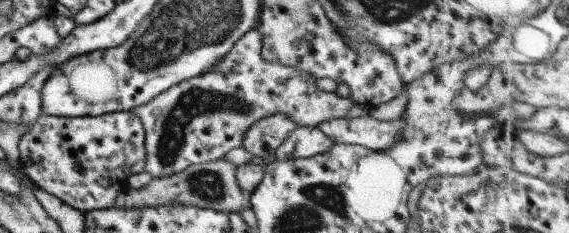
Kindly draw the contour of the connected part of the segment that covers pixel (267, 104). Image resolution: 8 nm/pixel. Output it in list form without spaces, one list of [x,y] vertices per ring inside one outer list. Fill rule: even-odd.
[[[255,29],[249,30],[234,42],[224,57],[216,63],[213,71],[208,70],[208,72],[204,72],[204,74],[198,75],[197,77],[182,80],[182,82],[180,81],[180,84],[178,84],[176,88],[172,88],[172,90],[170,90],[170,94],[174,96],[174,102],[172,102],[172,96],[170,96],[170,98],[166,98],[166,92],[162,91],[160,96],[153,96],[147,103],[139,104],[138,106],[132,107],[129,110],[132,114],[135,114],[139,118],[139,121],[142,124],[142,129],[145,133],[144,150],[146,161],[143,170],[144,172],[151,174],[153,177],[163,177],[180,172],[191,164],[200,164],[221,158],[225,152],[241,146],[242,137],[246,134],[246,132],[248,132],[248,126],[254,125],[257,123],[257,120],[274,113],[284,113],[285,115],[288,115],[291,118],[291,121],[294,121],[294,124],[297,126],[314,127],[321,122],[330,119],[342,118],[347,113],[347,110],[353,105],[351,98],[338,97],[336,94],[327,94],[324,91],[320,91],[318,87],[313,84],[316,78],[311,76],[309,72],[301,72],[301,68],[284,66],[282,64],[278,64],[277,62],[264,60],[260,54],[260,47],[261,40],[259,32]]]

